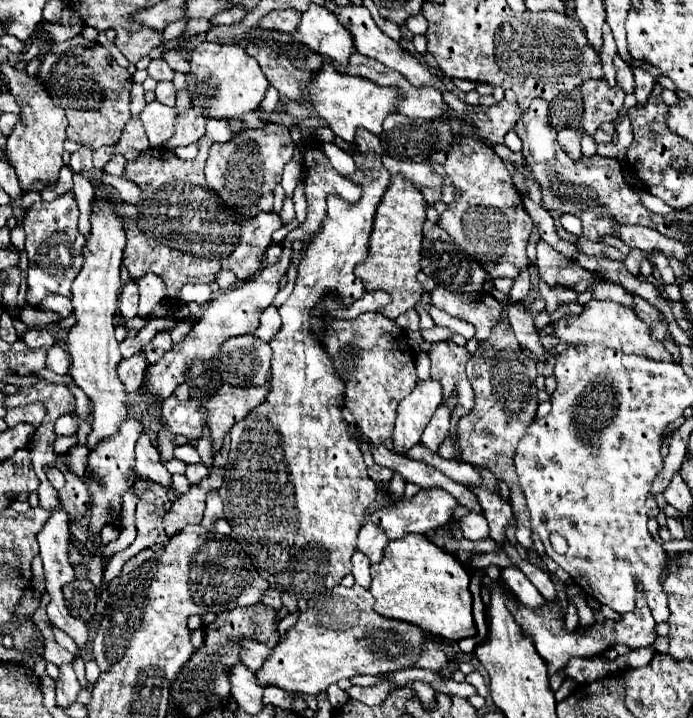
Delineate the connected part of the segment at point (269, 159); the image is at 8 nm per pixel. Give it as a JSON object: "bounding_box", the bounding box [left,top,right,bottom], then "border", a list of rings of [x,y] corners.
{"bounding_box":[204,123,296,217],"border":[[[266,123],[262,129],[248,129],[238,133],[226,143],[214,143],[210,147],[204,175],[214,193],[238,215],[256,217],[258,213],[270,213],[274,201],[274,185],[280,183],[284,165],[292,159],[296,143],[290,137],[288,127],[278,123]]]}

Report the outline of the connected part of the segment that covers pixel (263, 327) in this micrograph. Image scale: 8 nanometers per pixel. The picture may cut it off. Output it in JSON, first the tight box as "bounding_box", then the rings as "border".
{"bounding_box":[256,305,280,343],"border":[[[270,305],[264,311],[264,315],[260,317],[260,327],[256,329],[256,337],[270,343],[272,337],[278,333],[278,329],[280,329],[280,315],[278,315],[278,309],[274,305]]]}

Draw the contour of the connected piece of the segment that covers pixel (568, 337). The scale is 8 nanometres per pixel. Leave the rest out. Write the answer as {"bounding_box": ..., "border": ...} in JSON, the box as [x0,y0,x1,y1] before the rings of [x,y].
{"bounding_box":[546,301,674,361],"border":[[[588,301],[580,315],[562,319],[554,327],[548,325],[546,333],[550,333],[550,335],[554,333],[556,337],[560,337],[562,343],[568,343],[568,345],[600,343],[604,347],[618,349],[624,353],[642,355],[642,357],[648,357],[654,361],[674,361],[672,353],[664,347],[664,343],[656,341],[650,335],[650,327],[644,321],[640,321],[640,317],[636,317],[636,313],[630,307],[624,307],[624,305],[614,303],[614,301]]]}

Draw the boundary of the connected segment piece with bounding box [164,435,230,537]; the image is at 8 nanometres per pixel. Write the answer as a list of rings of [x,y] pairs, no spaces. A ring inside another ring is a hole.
[[[226,435],[224,447],[214,457],[214,469],[210,471],[210,475],[206,479],[202,479],[198,485],[192,485],[186,495],[180,495],[180,499],[172,503],[172,511],[168,511],[164,515],[164,529],[170,537],[174,533],[178,533],[182,527],[202,521],[204,501],[206,501],[208,491],[220,489],[222,479],[224,479],[224,457],[228,455],[228,443],[230,443],[228,439],[230,437]]]

